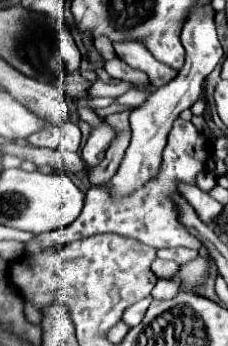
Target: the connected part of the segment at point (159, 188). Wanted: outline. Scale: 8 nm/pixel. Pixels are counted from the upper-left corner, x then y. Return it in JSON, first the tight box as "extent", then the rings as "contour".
{"extent":[25,122,211,252],"contour":[[[175,122],[167,146],[163,150],[163,162],[159,168],[159,174],[143,184],[143,188],[133,190],[127,196],[109,194],[103,190],[97,190],[97,194],[87,194],[87,206],[81,210],[75,222],[71,222],[65,228],[45,232],[35,236],[31,242],[25,244],[25,252],[39,252],[51,246],[65,246],[67,242],[79,240],[83,236],[93,234],[119,234],[125,238],[135,238],[147,246],[153,248],[171,248],[171,246],[183,246],[183,248],[205,248],[199,238],[189,234],[185,224],[179,220],[179,206],[173,200],[175,194],[179,194],[179,184],[195,184],[195,176],[199,172],[207,170],[207,160],[211,156],[211,144],[201,136],[201,132],[191,122]]]}

